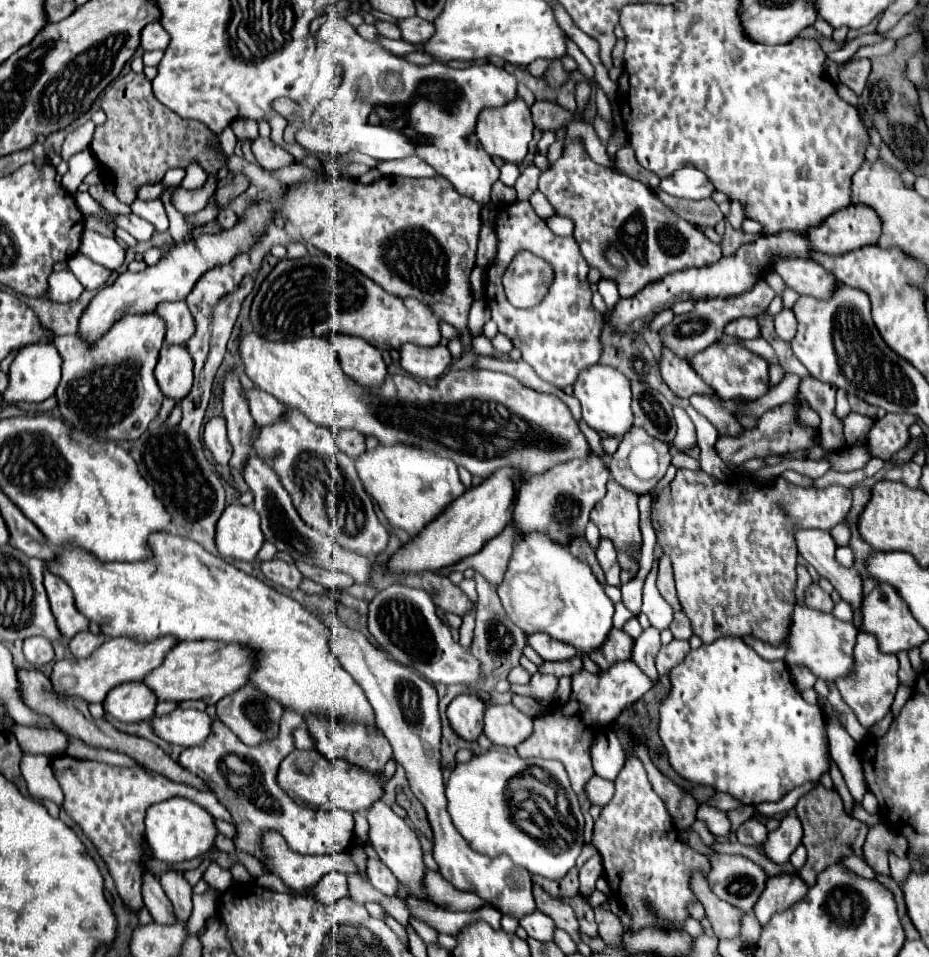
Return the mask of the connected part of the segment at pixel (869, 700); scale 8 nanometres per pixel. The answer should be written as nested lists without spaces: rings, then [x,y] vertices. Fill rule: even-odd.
[[[860,632],[858,634],[858,644],[854,648],[854,672],[848,678],[836,680],[836,688],[842,694],[842,700],[850,706],[850,710],[856,714],[858,722],[864,728],[870,728],[878,724],[888,712],[894,702],[896,690],[898,690],[898,658],[896,654],[884,654],[878,650],[878,642],[872,634]]]

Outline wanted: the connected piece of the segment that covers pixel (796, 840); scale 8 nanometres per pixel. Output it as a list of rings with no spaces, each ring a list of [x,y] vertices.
[[[786,814],[780,822],[780,828],[770,832],[766,840],[766,854],[770,856],[772,862],[776,864],[786,864],[790,854],[796,850],[796,846],[802,844],[802,824],[794,814]]]

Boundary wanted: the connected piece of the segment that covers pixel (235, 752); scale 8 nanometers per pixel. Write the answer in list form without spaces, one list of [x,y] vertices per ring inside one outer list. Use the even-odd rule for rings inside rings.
[[[284,710],[280,720],[280,731],[276,740],[270,740],[260,746],[246,746],[240,742],[236,734],[230,732],[220,720],[214,720],[212,734],[208,740],[200,746],[184,748],[182,754],[178,756],[180,766],[190,770],[192,774],[200,776],[212,792],[218,796],[222,804],[228,804],[228,810],[232,812],[236,820],[236,848],[260,858],[260,848],[258,848],[258,834],[262,828],[274,828],[278,830],[288,846],[294,852],[300,854],[338,854],[348,850],[352,842],[352,828],[354,820],[352,814],[346,810],[312,810],[306,806],[300,806],[292,802],[284,790],[278,788],[276,784],[276,772],[278,764],[296,748],[292,744],[292,732],[296,728],[304,726],[303,718]],[[228,756],[236,756],[242,764],[242,772],[236,772],[228,766]]]

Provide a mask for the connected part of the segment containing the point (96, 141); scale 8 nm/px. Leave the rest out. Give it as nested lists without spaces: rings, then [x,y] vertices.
[[[128,72],[126,76],[116,78],[104,92],[102,110],[106,112],[106,122],[96,126],[90,150],[100,162],[104,174],[112,176],[116,184],[114,194],[124,204],[132,204],[136,200],[136,188],[140,184],[160,182],[164,172],[170,168],[186,168],[192,160],[198,160],[210,174],[224,166],[224,162],[220,162],[216,152],[210,148],[210,140],[218,142],[218,136],[196,120],[184,120],[182,116],[168,112],[168,108],[154,98],[150,80],[146,80],[144,74]]]

